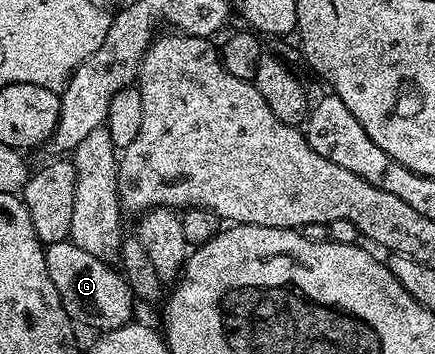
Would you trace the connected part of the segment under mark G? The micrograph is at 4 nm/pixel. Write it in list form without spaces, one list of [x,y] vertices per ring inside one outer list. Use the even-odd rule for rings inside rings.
[[[70,238],[53,242],[45,248],[45,270],[57,286],[57,294],[65,306],[67,315],[76,325],[88,324],[95,330],[120,328],[132,323],[137,301],[127,284],[127,277],[118,267],[101,258],[93,258],[89,250],[81,250]]]

